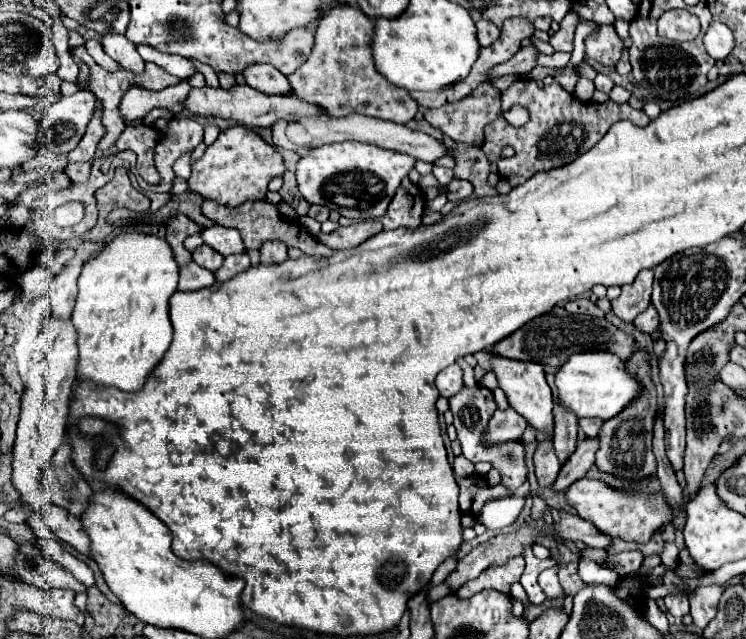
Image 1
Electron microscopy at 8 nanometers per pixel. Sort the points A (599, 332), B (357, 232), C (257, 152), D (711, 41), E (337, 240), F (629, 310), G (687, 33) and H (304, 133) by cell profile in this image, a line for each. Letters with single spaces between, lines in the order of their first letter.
A
B E
C
D
F
G
H

